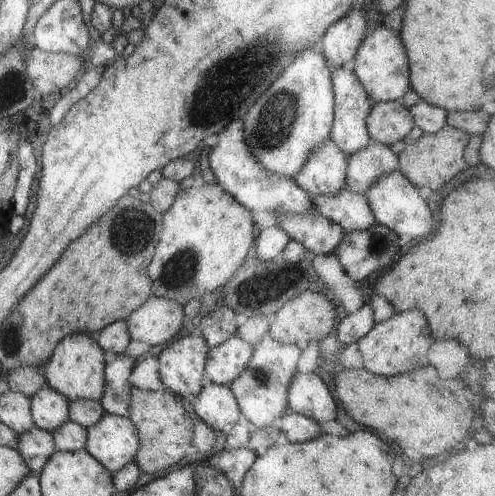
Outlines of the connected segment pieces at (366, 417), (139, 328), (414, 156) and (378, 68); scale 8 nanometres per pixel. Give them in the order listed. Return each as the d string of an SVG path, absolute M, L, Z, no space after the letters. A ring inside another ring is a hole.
M432 366L412 369L393 377L372 374L364 367L342 368L333 373L334 392L352 420L374 428L386 440L396 442L408 458L432 458L464 440L472 418L478 412L476 399L464 394L464 382L442 380Z
M151 295L125 321L132 340L152 347L170 342L185 320L183 305L179 302Z
M444 125L438 132L435 133L422 133L415 142L407 144L404 150L398 155L397 169L413 184L424 192L429 190L440 190L446 184L450 183L452 178L459 172L466 170L468 165L464 161L464 149L468 144L471 136L459 128L451 127L450 125Z
M379 25L366 35L356 51L355 75L360 79L364 90L374 101L395 101L410 90L408 56L398 32L389 27Z

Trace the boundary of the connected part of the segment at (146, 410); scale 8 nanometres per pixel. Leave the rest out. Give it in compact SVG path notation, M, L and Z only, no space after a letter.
M132 387L127 417L134 423L139 436L139 447L133 460L140 467L141 472L144 473L162 472L162 470L166 470L166 468L170 468L170 466L174 466L176 462L182 460L189 451L194 452L201 460L205 460L206 454L210 452L216 440L214 429L204 421L196 421L193 424L179 397L166 388L151 391Z

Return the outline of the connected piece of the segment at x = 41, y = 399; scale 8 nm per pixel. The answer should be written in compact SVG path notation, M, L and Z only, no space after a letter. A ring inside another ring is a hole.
M45 384L31 396L31 415L38 428L52 433L69 419L69 400Z

